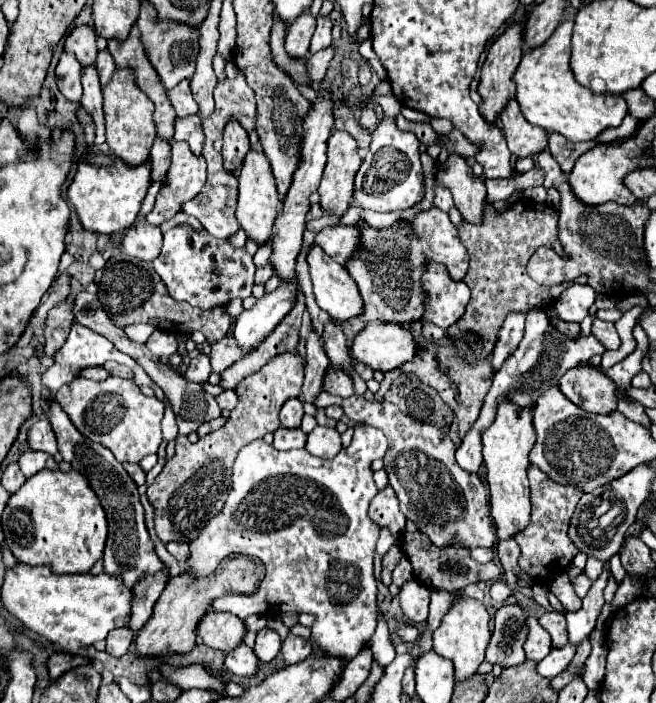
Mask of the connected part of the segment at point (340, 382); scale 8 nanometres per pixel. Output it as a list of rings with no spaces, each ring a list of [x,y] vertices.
[[[329,369],[329,373],[325,375],[325,381],[323,381],[323,389],[329,391],[331,395],[339,395],[339,397],[351,397],[355,393],[351,377],[347,373],[341,373],[341,369],[337,369],[337,373],[333,369]]]

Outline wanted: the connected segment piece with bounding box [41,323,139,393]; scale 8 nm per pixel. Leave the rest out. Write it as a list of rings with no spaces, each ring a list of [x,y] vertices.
[[[73,323],[73,329],[71,329],[71,333],[69,333],[65,345],[63,345],[63,347],[59,349],[59,353],[55,355],[55,365],[47,369],[47,373],[41,377],[41,381],[43,381],[43,385],[45,385],[51,393],[57,393],[59,387],[67,385],[67,383],[73,381],[73,379],[77,379],[83,367],[101,367],[105,361],[117,361],[117,363],[123,363],[123,365],[127,365],[127,367],[131,367],[131,369],[139,367],[129,355],[117,351],[111,341],[107,341],[105,337],[101,337],[99,333],[95,333],[95,331],[91,331],[91,329],[85,329],[83,325]]]

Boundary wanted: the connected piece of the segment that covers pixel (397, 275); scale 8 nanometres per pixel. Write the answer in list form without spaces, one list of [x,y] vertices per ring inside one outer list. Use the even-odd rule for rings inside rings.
[[[433,207],[405,221],[413,225],[415,233],[405,233],[405,229],[397,229],[395,223],[377,229],[361,217],[359,249],[353,253],[355,257],[349,257],[345,269],[359,287],[359,293],[365,301],[365,313],[351,321],[351,331],[365,329],[365,325],[373,319],[399,325],[407,323],[419,331],[419,321],[425,313],[425,293],[421,293],[421,273],[425,273],[425,261],[429,259],[445,265],[445,269],[449,269],[449,277],[455,281],[461,281],[467,273],[467,249],[457,239],[457,227],[449,221],[445,211]]]

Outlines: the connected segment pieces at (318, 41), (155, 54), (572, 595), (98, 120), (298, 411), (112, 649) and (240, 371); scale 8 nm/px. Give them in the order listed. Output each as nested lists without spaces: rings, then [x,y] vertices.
[[[317,17],[317,29],[313,33],[309,53],[313,55],[319,49],[325,49],[327,45],[331,45],[331,19],[329,17]]]
[[[141,1],[141,15],[137,19],[137,25],[143,35],[147,57],[159,73],[165,89],[173,89],[179,81],[191,79],[199,55],[199,29],[189,29],[189,25],[177,25],[177,21],[157,21],[157,11],[147,1]]]
[[[567,573],[555,577],[555,579],[549,583],[549,591],[559,597],[559,601],[563,603],[563,607],[565,607],[567,611],[577,611],[577,609],[581,609],[581,599],[579,599],[577,593],[573,591],[573,585],[571,585]]]
[[[95,65],[83,67],[83,99],[81,105],[87,113],[93,115],[95,127],[97,127],[97,137],[95,143],[105,143],[105,119],[103,119],[103,93],[101,93],[101,83]]]
[[[289,399],[283,407],[281,407],[281,425],[287,429],[297,429],[301,427],[301,419],[303,419],[303,405],[299,399]]]
[[[123,627],[123,629],[113,629],[113,633],[109,633],[107,637],[107,653],[113,657],[121,657],[129,651],[133,643],[133,631]]]
[[[299,293],[293,309],[273,329],[273,333],[269,333],[269,337],[265,337],[265,341],[253,353],[247,353],[241,361],[231,365],[221,375],[223,377],[223,381],[221,381],[223,389],[235,389],[235,385],[241,379],[245,379],[251,373],[257,373],[269,359],[273,359],[281,353],[289,353],[289,351],[295,353],[295,347],[299,343],[299,329],[301,329],[303,311],[305,311],[305,301],[303,301],[303,293]]]

